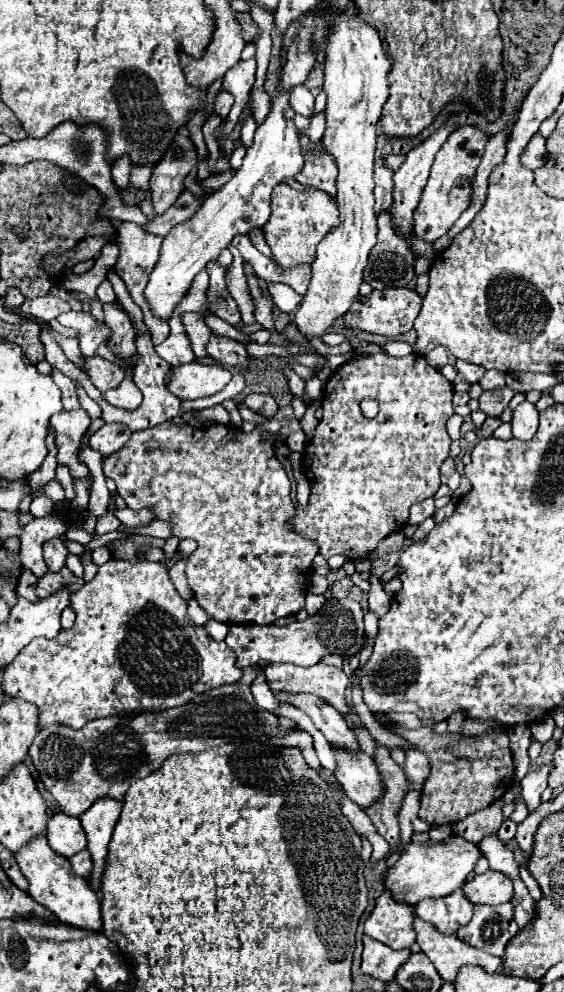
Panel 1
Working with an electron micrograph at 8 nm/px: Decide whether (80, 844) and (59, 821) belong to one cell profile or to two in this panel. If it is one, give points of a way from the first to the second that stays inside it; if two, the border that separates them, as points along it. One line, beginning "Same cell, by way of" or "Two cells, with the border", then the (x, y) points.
Same cell, by way of (79, 845), (67, 826)

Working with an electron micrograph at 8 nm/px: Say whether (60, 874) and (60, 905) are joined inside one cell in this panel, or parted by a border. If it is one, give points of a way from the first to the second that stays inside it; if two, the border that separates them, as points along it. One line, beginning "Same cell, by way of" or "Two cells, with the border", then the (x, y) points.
Same cell, by way of (62, 890)

